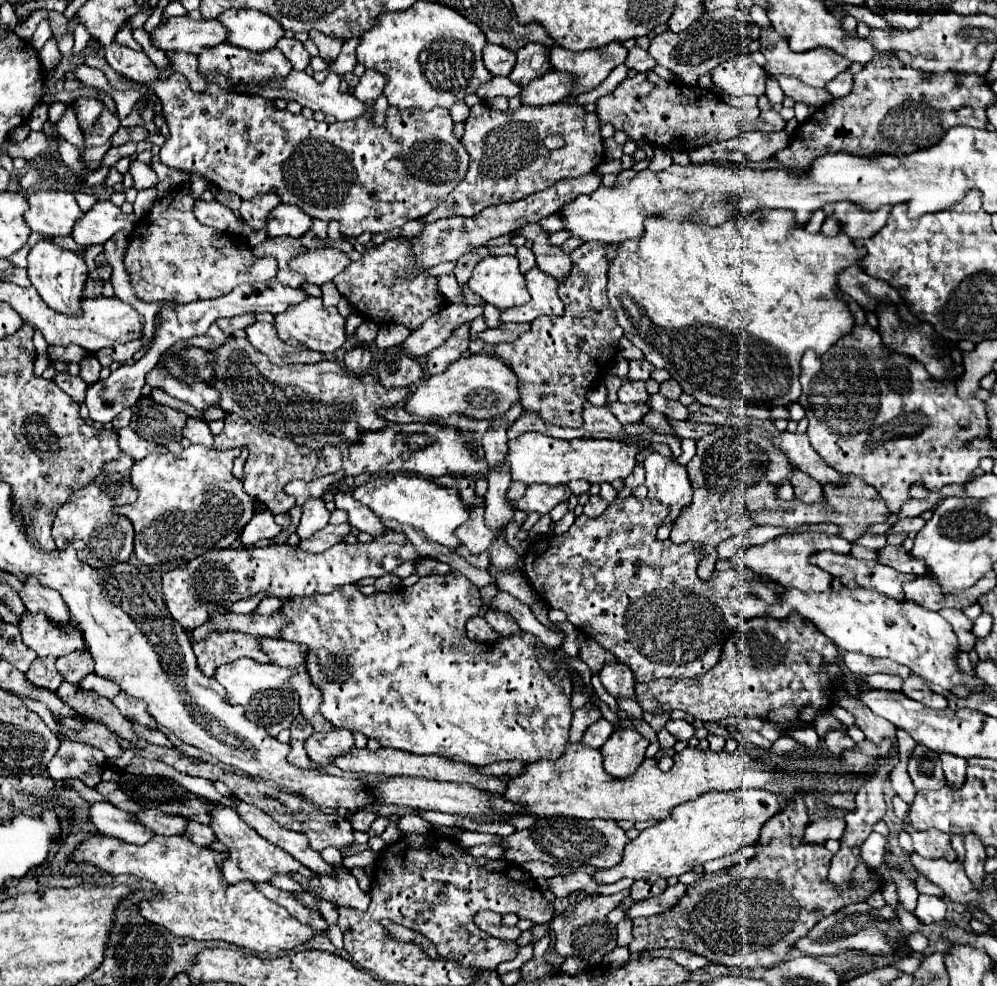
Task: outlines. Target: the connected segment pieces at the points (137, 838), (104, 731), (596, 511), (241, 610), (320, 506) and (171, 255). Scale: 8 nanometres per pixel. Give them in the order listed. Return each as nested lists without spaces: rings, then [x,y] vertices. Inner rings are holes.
[[[101,801],[101,803],[91,803],[87,809],[89,823],[103,835],[123,839],[127,843],[141,843],[151,839],[153,833],[145,829],[141,823],[135,821],[135,817],[127,811],[115,809],[111,803]]]
[[[87,721],[83,731],[73,731],[66,727],[61,727],[58,737],[59,740],[67,737],[74,741],[90,744],[101,749],[107,757],[117,757],[121,753],[116,736],[105,725],[95,721]]]
[[[591,495],[591,497],[589,497],[589,501],[585,503],[583,513],[585,513],[585,515],[589,515],[589,517],[599,517],[607,507],[609,507],[609,503],[607,503],[601,495]]]
[[[261,593],[261,595],[255,595],[255,597],[247,597],[247,599],[241,599],[241,601],[237,601],[237,603],[233,603],[233,607],[231,607],[231,613],[237,613],[237,615],[247,615],[247,613],[251,613],[257,605],[259,605],[259,601],[263,599],[265,595]]]
[[[309,499],[303,505],[303,515],[297,527],[297,535],[301,539],[309,539],[311,535],[315,535],[319,529],[323,529],[329,523],[329,515],[331,513],[327,511],[323,499]]]
[[[183,189],[157,199],[143,225],[133,229],[125,269],[141,301],[199,301],[227,295],[241,283],[269,281],[277,273],[275,257],[255,257],[243,237],[205,227],[193,215],[193,197]]]

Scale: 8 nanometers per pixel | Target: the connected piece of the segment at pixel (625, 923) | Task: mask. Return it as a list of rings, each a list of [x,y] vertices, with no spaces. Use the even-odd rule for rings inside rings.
[[[623,919],[617,923],[617,945],[627,947],[631,943],[631,919]]]

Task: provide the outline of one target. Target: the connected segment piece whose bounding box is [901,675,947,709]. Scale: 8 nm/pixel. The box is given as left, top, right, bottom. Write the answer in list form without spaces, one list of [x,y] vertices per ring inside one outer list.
[[[909,675],[905,681],[903,681],[903,689],[901,689],[907,697],[913,697],[913,699],[919,699],[921,703],[929,705],[929,707],[947,707],[947,697],[945,695],[939,695],[935,691],[931,691],[923,679],[915,677],[915,675]]]

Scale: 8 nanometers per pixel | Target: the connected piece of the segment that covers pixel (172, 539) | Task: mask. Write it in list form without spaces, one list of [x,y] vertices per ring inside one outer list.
[[[191,445],[179,457],[173,453],[151,453],[131,467],[131,485],[139,497],[131,505],[119,507],[119,515],[131,519],[135,527],[135,555],[145,565],[169,561],[189,561],[207,549],[225,549],[237,541],[239,529],[251,519],[255,501],[233,477],[233,461],[241,449],[207,449]]]

